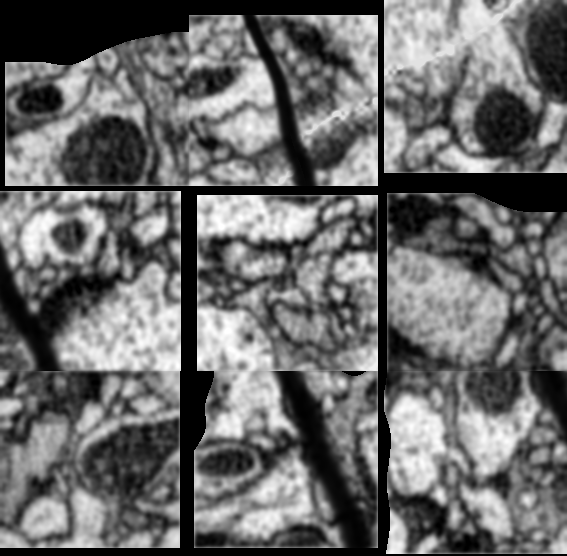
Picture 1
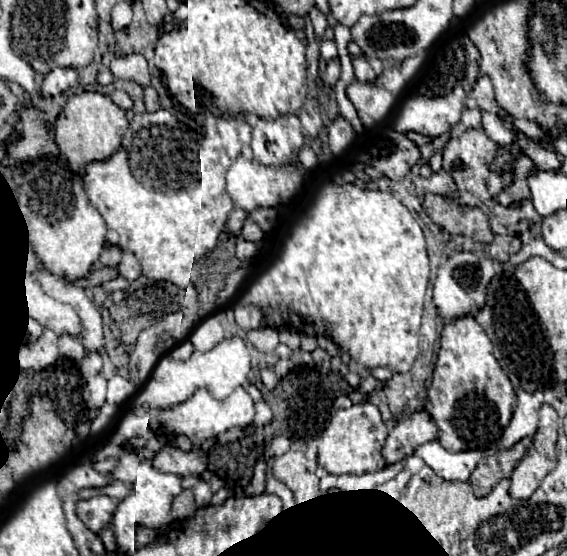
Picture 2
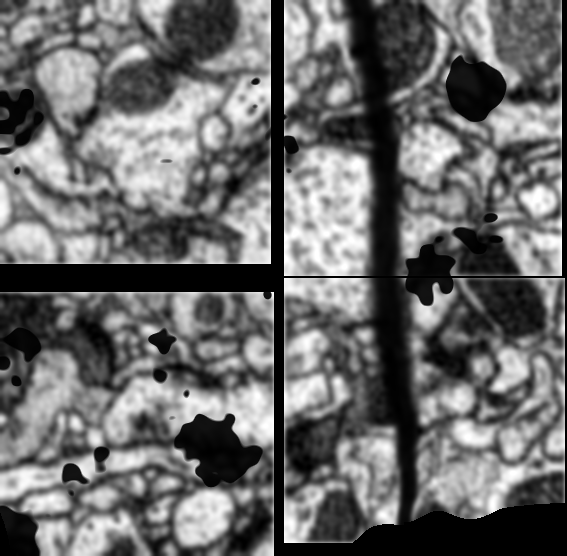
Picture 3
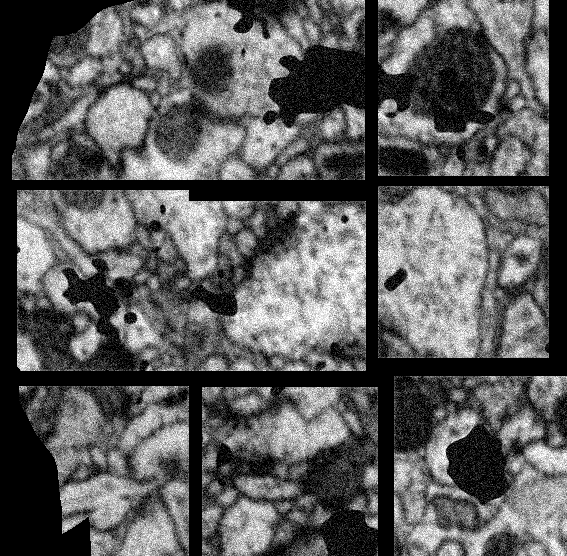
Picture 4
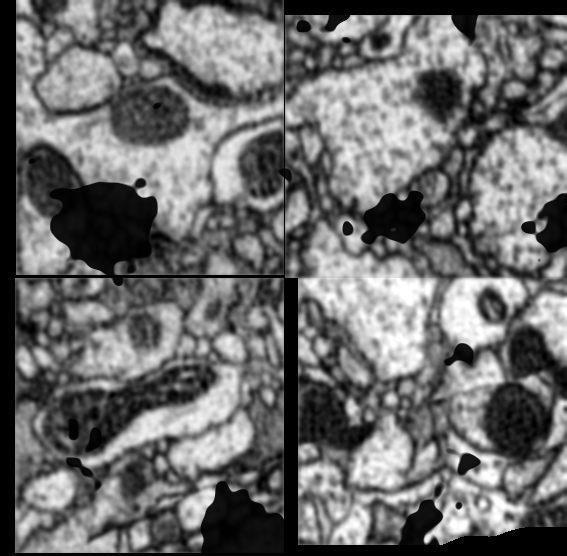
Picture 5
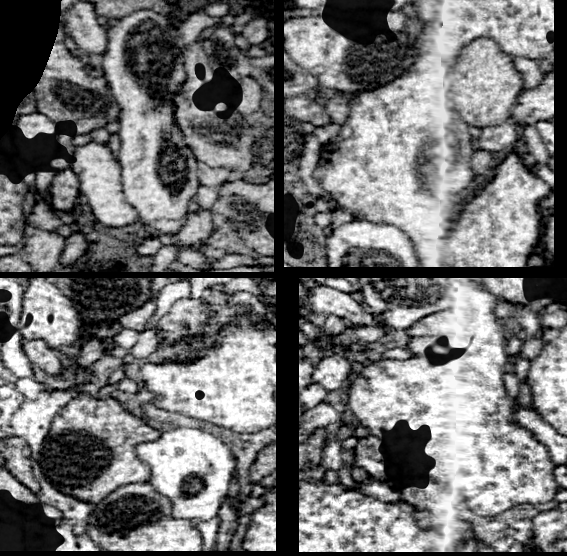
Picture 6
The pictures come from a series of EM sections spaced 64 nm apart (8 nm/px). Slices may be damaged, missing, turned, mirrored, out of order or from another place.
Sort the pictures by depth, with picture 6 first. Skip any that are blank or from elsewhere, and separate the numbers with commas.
6, 5, 1, 2, 4, 3

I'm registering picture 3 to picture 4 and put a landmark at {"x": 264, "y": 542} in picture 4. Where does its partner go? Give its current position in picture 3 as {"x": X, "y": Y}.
{"x": 223, "y": 534}

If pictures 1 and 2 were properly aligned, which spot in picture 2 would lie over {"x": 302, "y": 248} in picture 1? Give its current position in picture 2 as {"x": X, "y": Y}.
{"x": 444, "y": 139}

